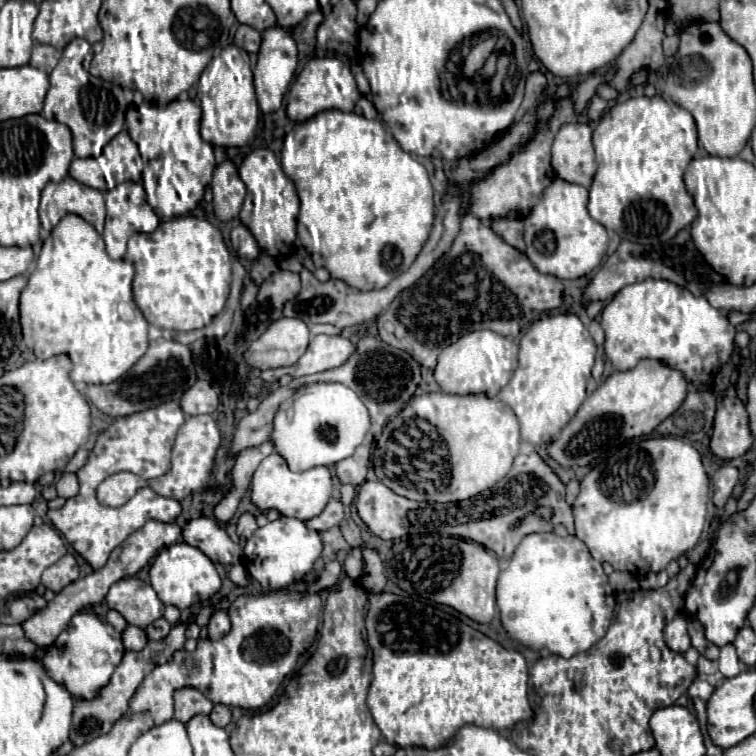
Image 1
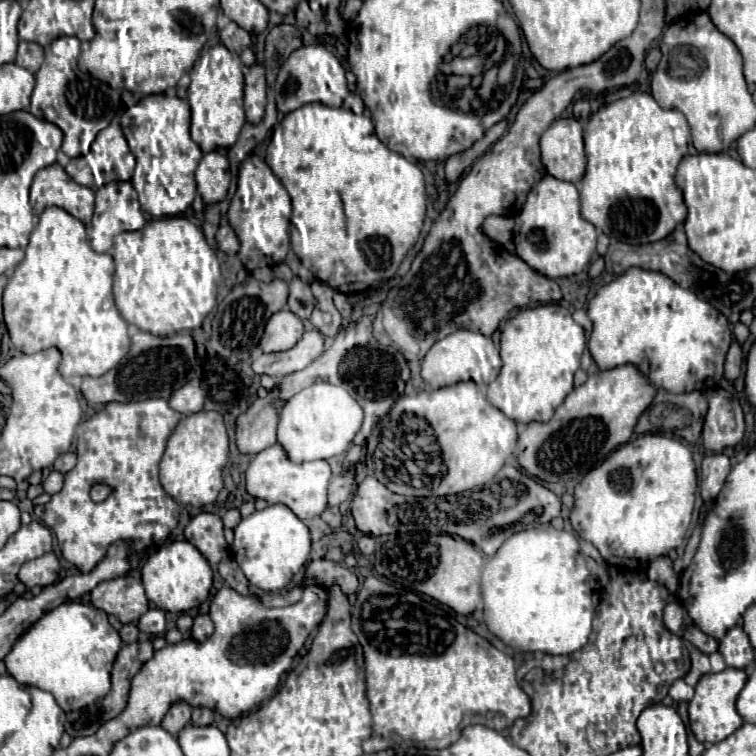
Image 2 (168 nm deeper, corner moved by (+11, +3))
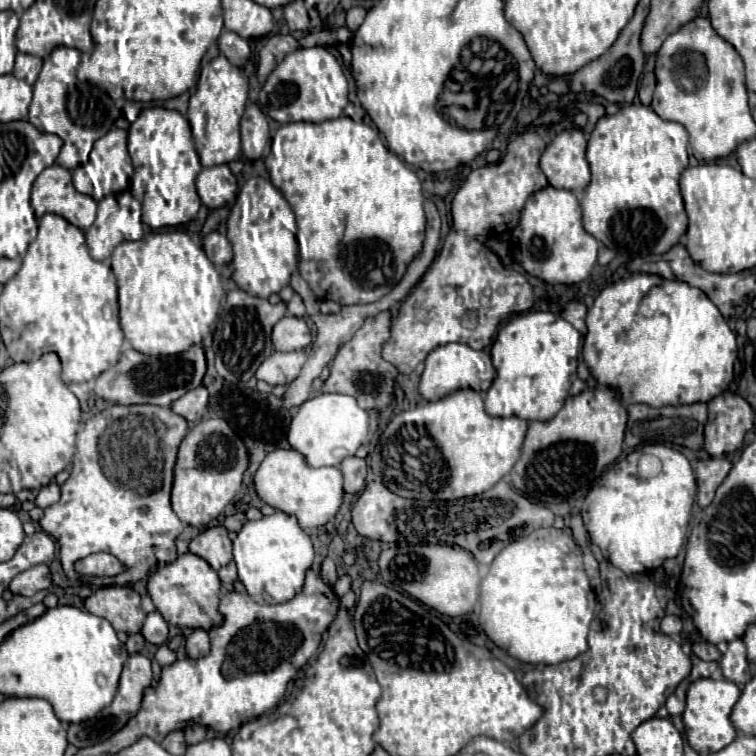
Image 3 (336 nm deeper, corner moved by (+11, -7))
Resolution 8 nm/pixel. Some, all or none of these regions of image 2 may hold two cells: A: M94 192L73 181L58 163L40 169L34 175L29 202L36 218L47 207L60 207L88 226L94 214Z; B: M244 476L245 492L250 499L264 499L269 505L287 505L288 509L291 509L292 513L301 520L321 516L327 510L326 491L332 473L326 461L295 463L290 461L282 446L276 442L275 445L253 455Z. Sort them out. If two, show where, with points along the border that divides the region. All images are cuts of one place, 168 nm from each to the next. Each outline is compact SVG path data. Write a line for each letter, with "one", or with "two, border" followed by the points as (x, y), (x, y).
A: one
B: one

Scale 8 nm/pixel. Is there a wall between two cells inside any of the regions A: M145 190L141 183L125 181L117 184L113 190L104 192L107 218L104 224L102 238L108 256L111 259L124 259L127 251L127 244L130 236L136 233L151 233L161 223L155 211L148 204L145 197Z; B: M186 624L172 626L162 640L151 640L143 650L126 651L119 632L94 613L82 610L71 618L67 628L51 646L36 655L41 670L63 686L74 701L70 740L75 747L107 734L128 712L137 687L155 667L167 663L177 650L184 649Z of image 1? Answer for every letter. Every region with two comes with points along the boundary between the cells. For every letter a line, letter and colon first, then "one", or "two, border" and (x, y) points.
A: one
B: two, border (126, 651), (112, 671), (108, 682), (95, 697), (88, 700), (77, 699), (74, 701)

